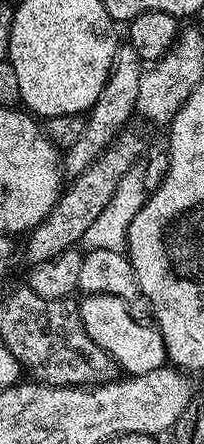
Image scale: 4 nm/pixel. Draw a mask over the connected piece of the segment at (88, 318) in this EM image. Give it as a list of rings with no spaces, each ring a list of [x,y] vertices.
[[[109,294],[84,295],[78,301],[81,322],[85,326],[85,334],[115,359],[120,369],[124,368],[127,376],[140,376],[149,374],[149,370],[157,370],[168,363],[165,342],[158,328],[150,323],[142,324],[131,317],[128,301],[110,296]]]

